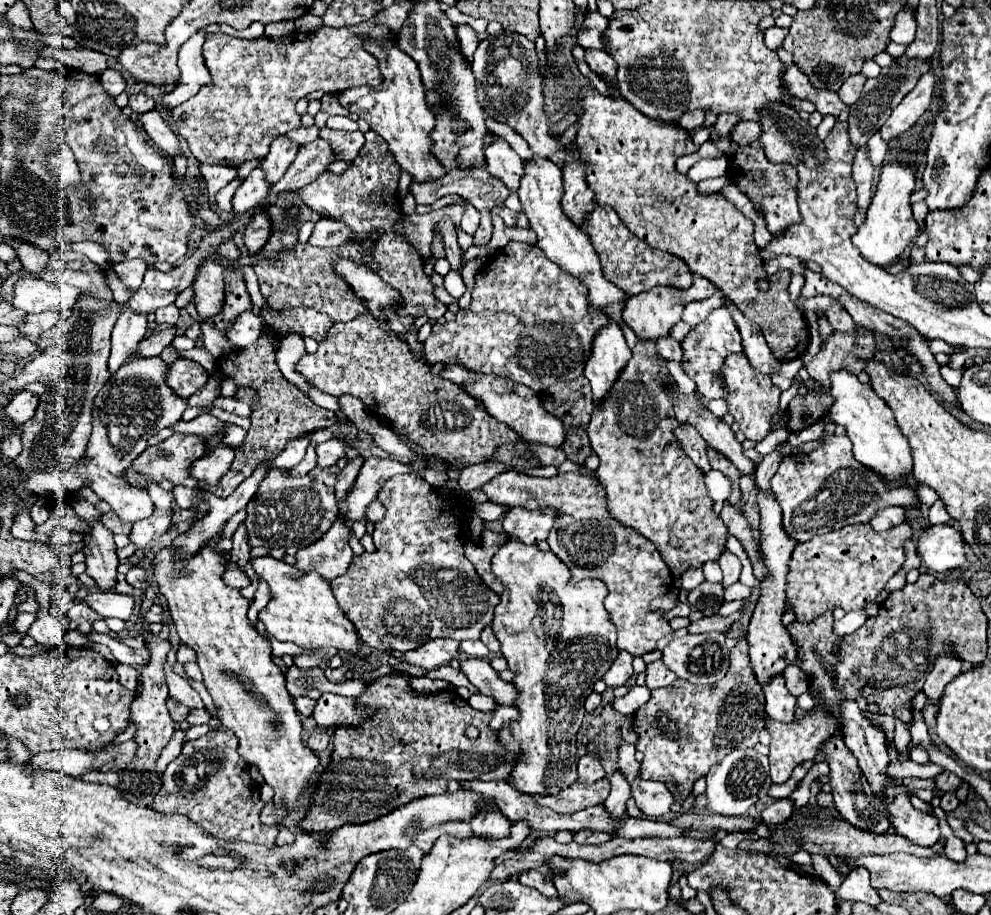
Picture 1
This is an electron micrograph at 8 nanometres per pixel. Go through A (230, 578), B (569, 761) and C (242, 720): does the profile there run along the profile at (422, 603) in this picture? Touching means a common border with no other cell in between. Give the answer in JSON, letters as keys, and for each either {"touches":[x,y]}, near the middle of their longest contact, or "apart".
{"A":"apart","B":{"touches":[494,610]},"C":"apart"}

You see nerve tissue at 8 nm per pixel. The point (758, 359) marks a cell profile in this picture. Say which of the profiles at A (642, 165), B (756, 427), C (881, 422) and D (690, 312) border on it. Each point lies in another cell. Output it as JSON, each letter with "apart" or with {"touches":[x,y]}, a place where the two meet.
{"A":{"touches":[754,322]},"B":{"touches":[753,366]},"C":"apart","D":{"touches":[721,299]}}

